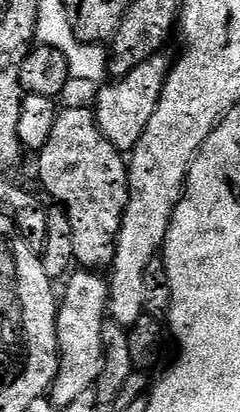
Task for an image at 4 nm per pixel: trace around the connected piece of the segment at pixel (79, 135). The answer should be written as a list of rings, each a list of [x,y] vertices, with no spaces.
[[[90,108],[67,109],[58,114],[52,133],[37,153],[37,178],[48,198],[63,204],[73,239],[73,255],[84,270],[99,271],[115,259],[115,244],[123,226],[123,216],[131,198],[127,182],[128,162],[99,129],[99,121]]]

